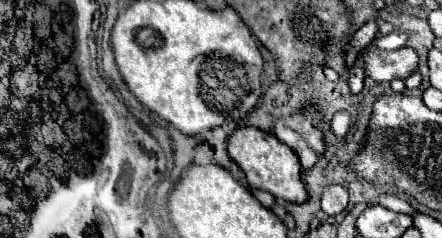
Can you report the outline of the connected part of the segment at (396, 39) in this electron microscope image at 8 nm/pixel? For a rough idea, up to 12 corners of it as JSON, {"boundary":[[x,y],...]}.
{"boundary":[[402,31],[376,37],[370,45],[392,51],[406,45]]}

